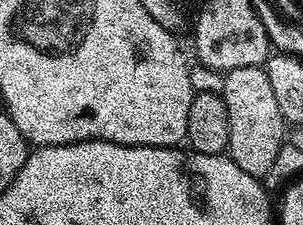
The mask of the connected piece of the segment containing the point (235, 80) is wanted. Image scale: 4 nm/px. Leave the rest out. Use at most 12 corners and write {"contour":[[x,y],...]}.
{"contour":[[262,67],[225,75],[231,161],[269,174],[285,121]]}

